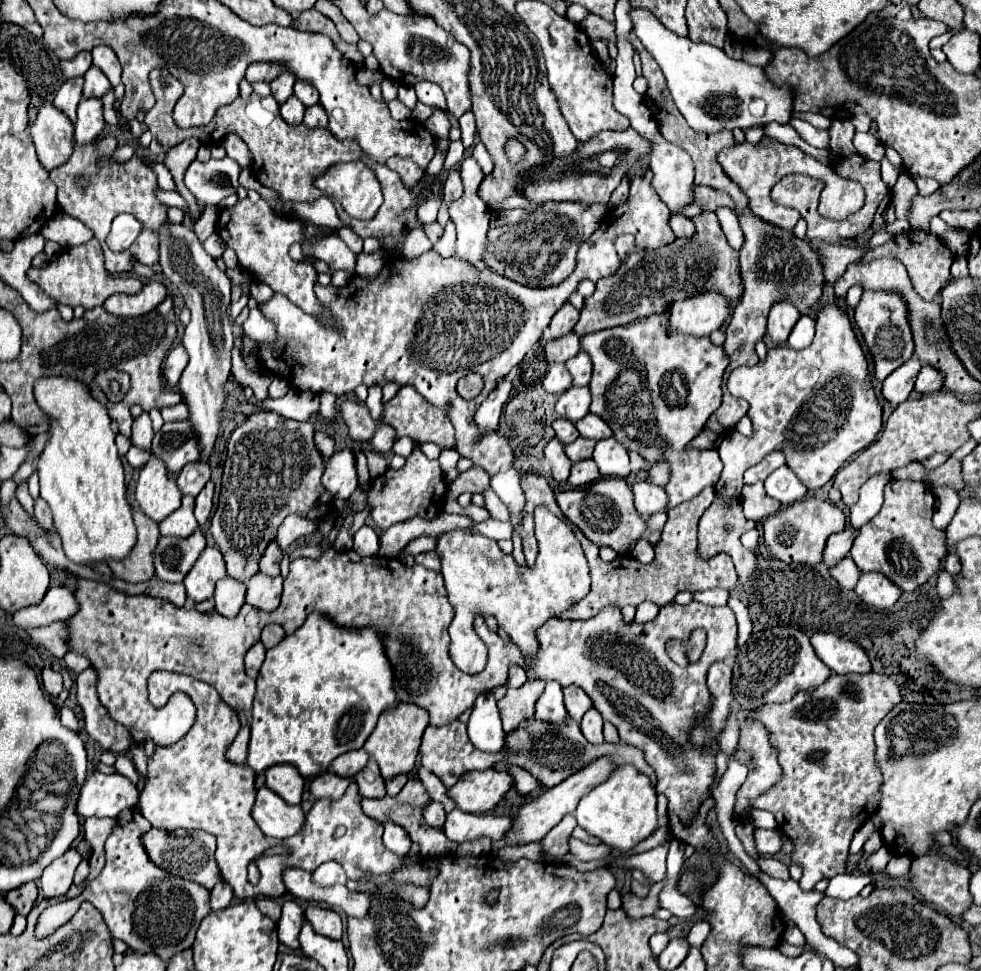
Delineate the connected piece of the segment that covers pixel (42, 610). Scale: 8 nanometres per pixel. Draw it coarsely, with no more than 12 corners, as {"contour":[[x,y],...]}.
{"contour":[[50,587],[40,605],[14,613],[22,629],[66,621],[78,611],[70,589]]}

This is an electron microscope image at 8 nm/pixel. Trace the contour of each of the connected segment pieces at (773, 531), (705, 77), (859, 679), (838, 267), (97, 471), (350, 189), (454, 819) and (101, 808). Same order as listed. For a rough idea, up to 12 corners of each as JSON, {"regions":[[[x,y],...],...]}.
{"regions":[[[796,501],[762,521],[784,563],[818,565],[846,515],[832,501]],[[646,9],[634,33],[696,131],[792,119],[762,67],[678,37]],[[832,673],[754,709],[778,785],[752,801],[798,883],[846,871],[878,811],[874,729],[898,685]],[[878,231],[860,247],[830,245],[808,239],[820,255],[822,273],[828,283],[836,283],[850,263],[882,243],[890,233]],[[40,377],[38,457],[74,563],[136,543],[106,407],[86,383]],[[362,161],[336,163],[314,185],[356,219],[382,205],[380,183]],[[454,809],[444,833],[454,843],[482,835],[498,841],[512,827],[510,817],[472,815]],[[116,773],[86,777],[78,817],[118,817],[139,790]]]}

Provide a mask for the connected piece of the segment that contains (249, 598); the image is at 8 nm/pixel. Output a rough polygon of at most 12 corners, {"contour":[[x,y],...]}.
{"contour":[[256,573],[246,603],[266,613],[280,605],[282,577]]}

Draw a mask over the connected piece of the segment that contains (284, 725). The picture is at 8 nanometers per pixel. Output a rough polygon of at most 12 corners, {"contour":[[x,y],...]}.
{"contour":[[370,627],[268,649],[248,767],[324,773],[398,703]]}

